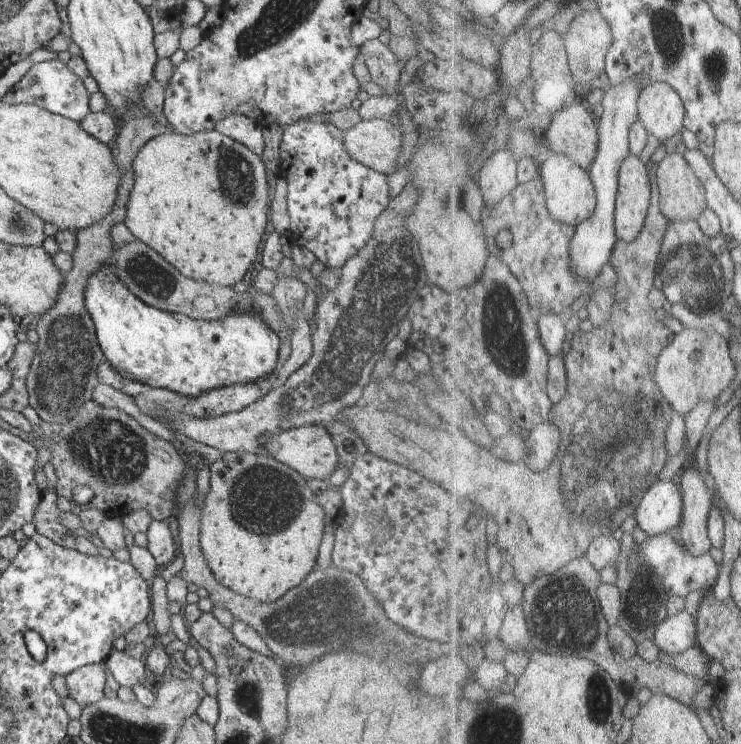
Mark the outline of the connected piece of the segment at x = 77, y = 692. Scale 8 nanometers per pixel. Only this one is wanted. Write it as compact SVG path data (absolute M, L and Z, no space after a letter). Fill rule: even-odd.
M104 663L90 664L80 669L70 672L66 678L66 688L68 688L69 698L74 699L81 708L88 704L95 704L104 697L104 686L106 682L107 667Z

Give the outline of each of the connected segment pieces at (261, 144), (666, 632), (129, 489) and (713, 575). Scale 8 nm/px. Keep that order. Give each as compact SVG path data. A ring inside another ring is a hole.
M232 114L224 120L220 120L216 124L215 130L240 144L244 144L258 157L264 154L266 140L264 140L263 130L256 121L246 116Z
M684 611L682 614L670 615L658 630L654 640L662 651L676 656L699 645L699 636L699 620L696 620L690 612Z
M88 400L80 406L78 414L66 422L43 421L42 424L38 424L34 427L34 431L29 432L29 442L36 447L42 442L48 444L50 462L54 465L56 476L59 478L56 486L58 497L62 496L70 500L72 490L80 484L82 486L86 484L86 488L92 488L94 492L92 504L106 504L106 508L110 508L109 515L115 514L120 508L132 511L146 510L153 521L162 522L176 513L174 499L188 472L188 465L184 464L180 458L181 454L170 442L152 435L134 418L118 408L104 408L94 400Z
M676 531L666 532L665 534L652 535L640 544L640 552L642 556L650 562L652 568L656 568L656 572L660 572L665 580L666 590L672 595L682 597L692 594L696 590L710 592L718 584L718 578L722 574L722 564L716 562L716 558L712 554L702 554L702 556L694 556L684 544L680 544L676 538Z

